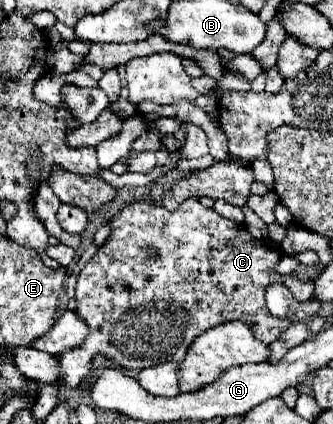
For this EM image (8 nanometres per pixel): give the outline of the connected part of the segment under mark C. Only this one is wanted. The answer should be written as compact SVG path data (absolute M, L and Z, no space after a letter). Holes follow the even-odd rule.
M186 199L176 211L168 211L162 205L146 201L132 203L112 217L110 229L112 233L102 249L86 263L86 267L78 275L78 305L74 313L88 325L88 335L80 347L56 355L58 381L54 381L54 385L58 389L62 385L70 389L78 387L90 371L92 359L96 355L104 355L106 359L114 361L116 367L124 367L134 373L152 367L154 363L180 363L186 357L190 343L194 343L198 335L202 335L210 327L234 319L252 325L254 337L270 345L282 331L288 329L290 321L270 315L264 301L266 287L274 281L280 281L292 291L294 299L298 301L308 301L314 293L314 281L302 281L294 275L276 273L274 265L282 259L278 247L274 249L270 243L266 245L264 239L252 237L244 225L220 217L214 209L206 209L198 199ZM148 247L154 247L160 257L150 259L146 255Z

